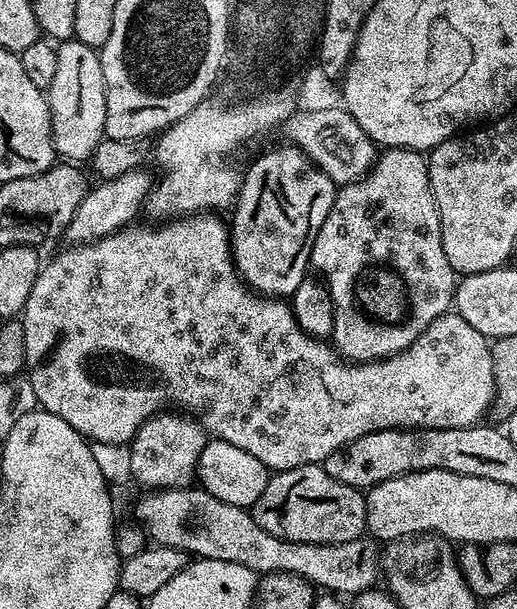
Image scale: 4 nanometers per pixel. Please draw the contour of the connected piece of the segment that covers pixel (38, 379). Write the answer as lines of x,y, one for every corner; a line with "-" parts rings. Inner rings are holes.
209,211
168,219
163,223
148,223
152,225
133,223
116,230
101,241
91,241
89,245
64,247
49,265
47,262
41,268
34,283
34,291
30,293
30,299
26,301
22,314
26,335
26,369
28,373
32,372
30,380
39,408
58,415
58,419
66,419
66,423
70,423
74,431
87,437
89,442
127,446
142,427
142,423
146,423
146,419
169,407
179,407
185,414
199,421
205,434
211,435
217,441
234,443
234,447
242,447
242,451
250,451
250,455
254,455
254,459
261,461
269,471
319,465
330,454
336,453
354,439
362,439
362,435
370,435
374,431
468,429
485,420
484,412
487,409
489,412
493,408
498,396
494,383
492,346
489,338
474,331
474,327
470,327
470,323
466,323
466,319
462,319
459,313
449,311
434,319
434,323
426,327
426,331
409,349
403,349
393,357
384,357
380,361
349,363
341,358
327,340
311,337
306,331
302,331
287,300
259,296
245,285
236,271
236,264
232,261
229,226
225,218
223,221
220,217
223,216

